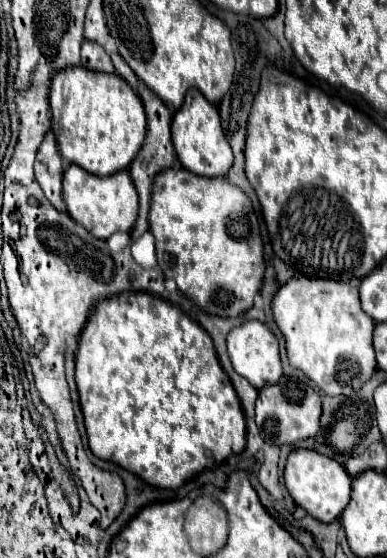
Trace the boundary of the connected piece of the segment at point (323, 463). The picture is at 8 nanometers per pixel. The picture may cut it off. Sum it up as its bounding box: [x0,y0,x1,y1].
[285,448,351,522]

